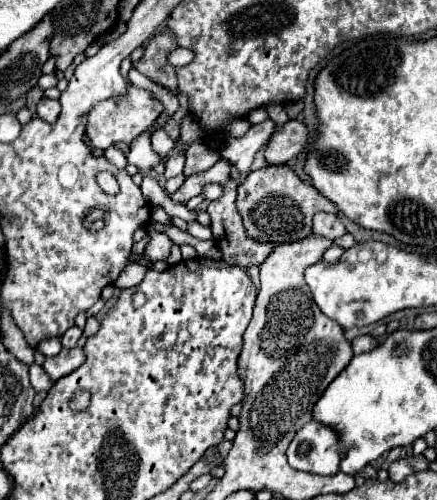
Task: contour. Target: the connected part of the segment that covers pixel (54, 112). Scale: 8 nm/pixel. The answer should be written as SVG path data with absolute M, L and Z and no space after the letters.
M42 97L36 105L36 113L42 121L46 123L54 123L60 115L60 101L54 101L54 99L48 99L48 97Z

